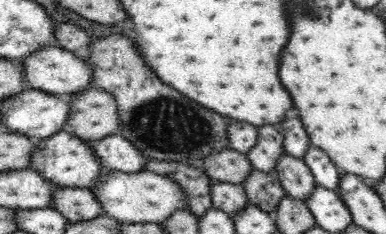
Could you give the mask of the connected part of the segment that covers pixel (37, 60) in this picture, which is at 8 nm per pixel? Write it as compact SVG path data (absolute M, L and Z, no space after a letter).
M51 46L34 52L28 58L24 58L22 62L22 76L26 78L28 87L34 87L60 97L67 97L72 93L80 93L80 91L94 87L90 62L86 62L86 60L76 57L74 53L58 46Z

